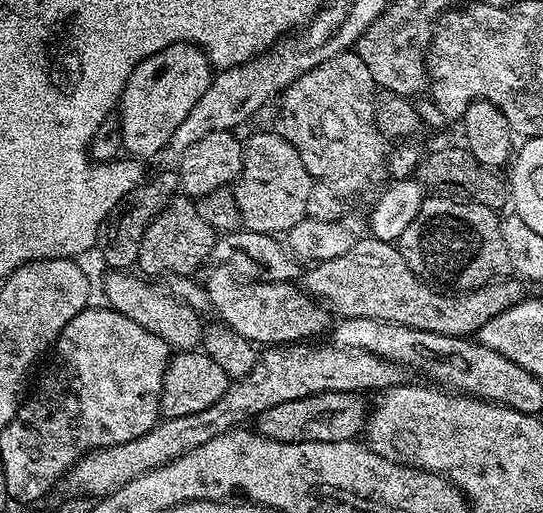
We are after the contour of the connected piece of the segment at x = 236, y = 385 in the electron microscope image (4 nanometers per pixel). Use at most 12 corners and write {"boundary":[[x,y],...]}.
{"boundary":[[271,345],[200,413],[89,451],[65,484],[102,497],[256,415],[326,391],[381,393],[398,363]]}

